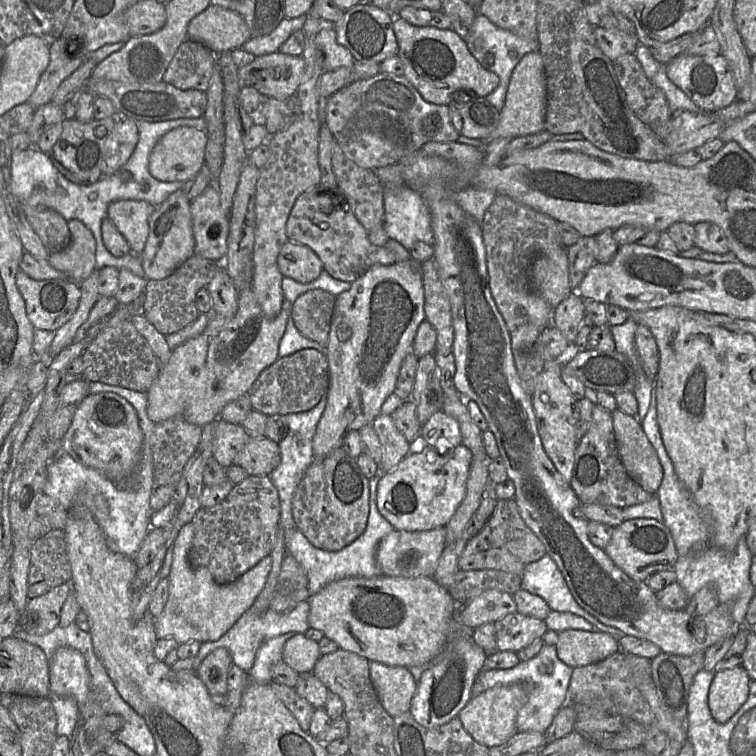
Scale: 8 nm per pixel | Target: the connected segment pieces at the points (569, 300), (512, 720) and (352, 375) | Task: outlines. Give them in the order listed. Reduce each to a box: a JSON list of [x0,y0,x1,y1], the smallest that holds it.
[[552,291,584,344],[458,683,528,748],[313,258,426,459]]

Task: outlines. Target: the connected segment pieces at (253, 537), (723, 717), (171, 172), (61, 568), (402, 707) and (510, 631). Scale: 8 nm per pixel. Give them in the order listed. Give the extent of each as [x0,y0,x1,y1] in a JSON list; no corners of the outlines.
[[188,476,279,584],[708,665,751,723],[149,127,207,183],[28,529,72,598],[370,662,418,718],[493,612,548,652]]

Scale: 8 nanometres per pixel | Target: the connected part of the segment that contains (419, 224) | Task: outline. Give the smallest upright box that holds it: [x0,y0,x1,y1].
[384,185,434,251]

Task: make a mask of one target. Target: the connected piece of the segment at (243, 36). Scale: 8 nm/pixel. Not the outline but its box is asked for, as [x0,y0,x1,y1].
[187,5,250,54]

